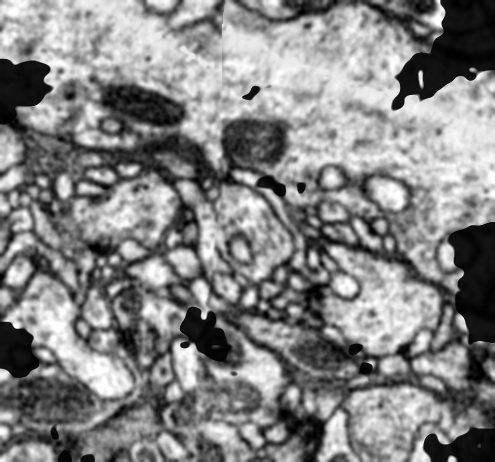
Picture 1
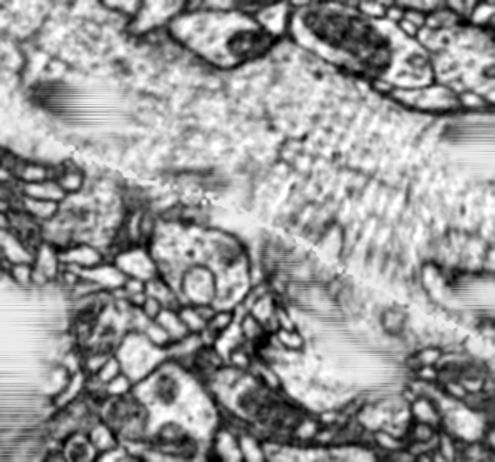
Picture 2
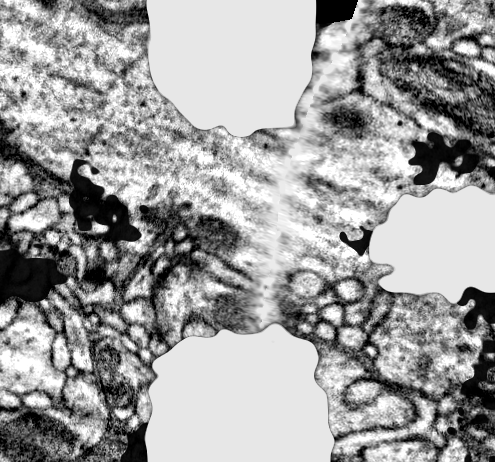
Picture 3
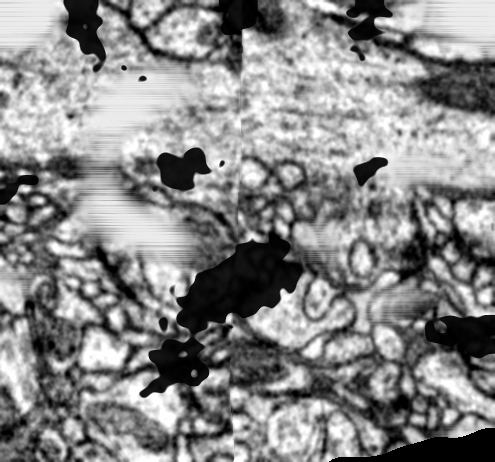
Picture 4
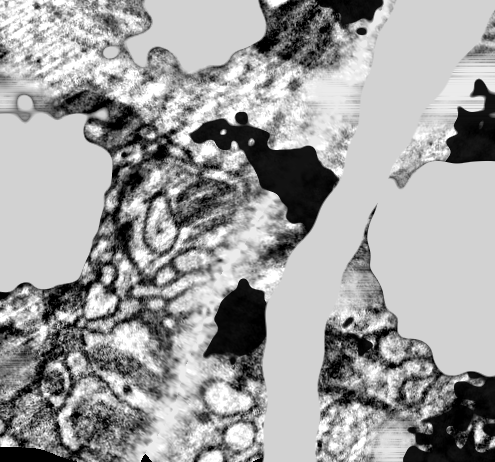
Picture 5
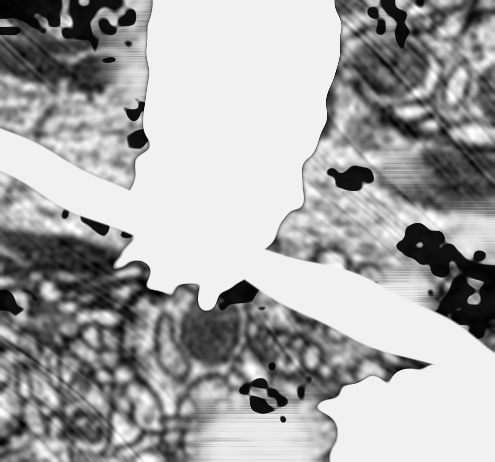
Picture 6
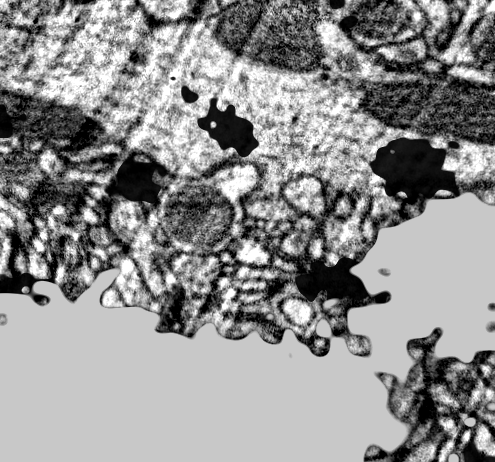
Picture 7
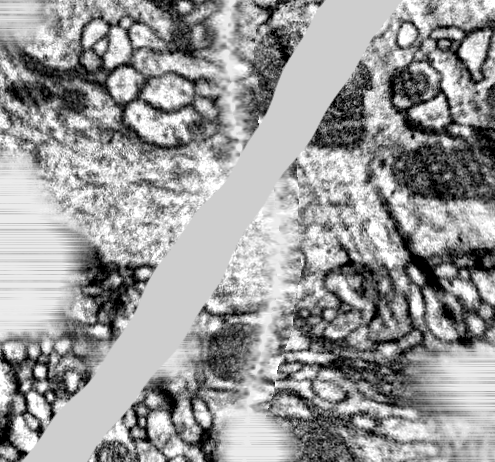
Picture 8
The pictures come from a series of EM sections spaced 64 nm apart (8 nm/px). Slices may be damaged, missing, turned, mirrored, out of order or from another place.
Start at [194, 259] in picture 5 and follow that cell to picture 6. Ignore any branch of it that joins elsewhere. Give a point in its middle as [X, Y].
[206, 393]

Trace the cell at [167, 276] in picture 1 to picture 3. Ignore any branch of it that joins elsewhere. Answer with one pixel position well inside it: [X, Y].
[109, 318]

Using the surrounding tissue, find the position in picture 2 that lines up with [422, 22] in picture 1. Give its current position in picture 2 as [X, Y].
[380, 77]

